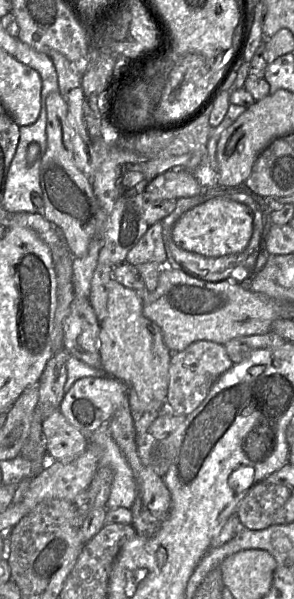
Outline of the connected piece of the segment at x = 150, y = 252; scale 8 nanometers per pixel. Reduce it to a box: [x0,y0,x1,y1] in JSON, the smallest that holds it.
[125,221,166,267]

